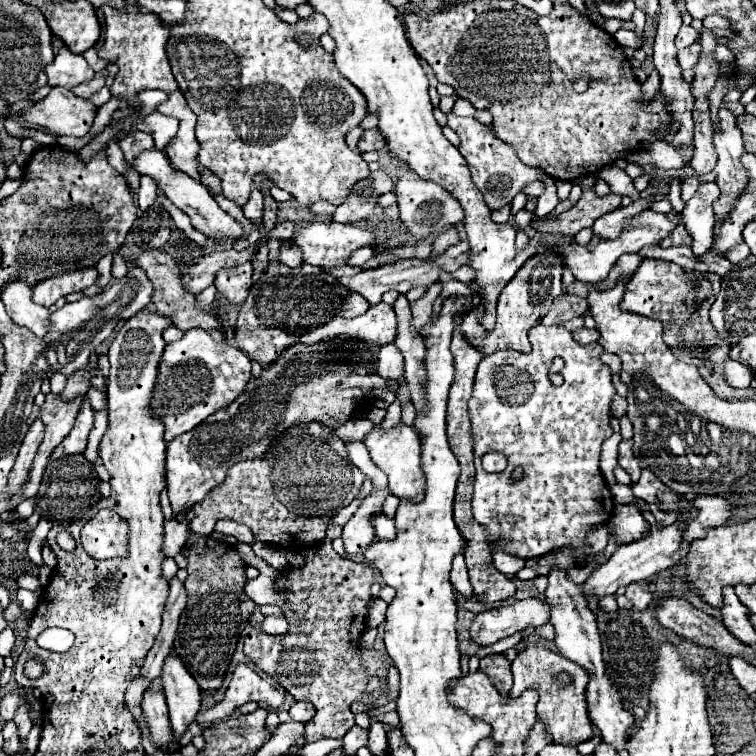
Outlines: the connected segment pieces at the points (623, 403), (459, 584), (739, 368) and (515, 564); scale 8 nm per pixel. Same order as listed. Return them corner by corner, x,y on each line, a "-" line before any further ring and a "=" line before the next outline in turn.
615,395
611,404
611,414
616,418
621,418
626,414
627,411
627,400
626,398
=
455,556
455,560
453,560
453,570
451,570
451,582
453,582
453,586
457,588
457,592
465,598
465,600
469,600
471,596
473,596
473,588
471,588
471,584
469,584
469,576
467,576
467,566
465,566
465,560
463,560
463,556
=
731,358
725,360
723,368
725,368
723,378
733,388
747,388
751,384
751,380
753,380
753,372
747,370
745,364
739,364
739,362
731,360
=
493,550
493,564
499,572
503,572
507,576
515,576
525,566
525,560
517,558
517,556
511,556
503,550

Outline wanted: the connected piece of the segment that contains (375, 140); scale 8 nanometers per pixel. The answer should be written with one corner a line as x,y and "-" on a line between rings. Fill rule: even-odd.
365,130
365,132
363,132
363,136
361,136
361,140
359,140
359,146
357,146
361,152
381,150
381,146
383,146
381,142
383,142
383,140
381,140
375,132
377,132
377,130

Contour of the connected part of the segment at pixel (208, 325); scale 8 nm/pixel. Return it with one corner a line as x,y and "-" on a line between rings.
145,250
145,252
137,254
135,262
145,270
147,278
153,282
153,292
157,292
157,296
151,296
151,298
153,298
153,302
157,306
157,314
167,316
169,320
173,320
173,324
183,332
187,332
191,328
203,328
203,330
211,332
213,340
217,340
217,342
225,342
227,340
227,334
221,330
219,320
207,310
197,310
193,294
187,294
183,290
183,286
181,286
181,270
175,264
171,254
167,254
165,250

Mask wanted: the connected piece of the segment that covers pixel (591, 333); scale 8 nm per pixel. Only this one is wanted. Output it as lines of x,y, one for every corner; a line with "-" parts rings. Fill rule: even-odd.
581,328
581,330
573,332
573,338
579,344
593,344
593,342
599,340
599,332
597,330
589,330
589,328

